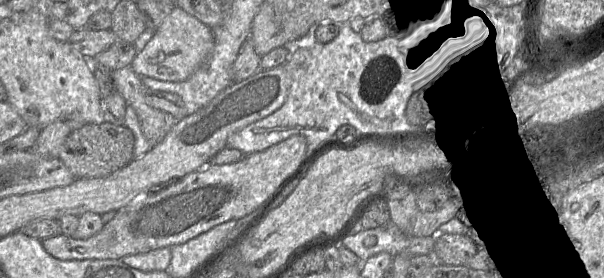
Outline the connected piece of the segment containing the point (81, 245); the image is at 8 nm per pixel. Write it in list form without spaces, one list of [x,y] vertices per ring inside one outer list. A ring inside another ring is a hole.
[[[292,135],[287,139],[263,150],[246,155],[242,160],[223,165],[207,164],[198,171],[169,182],[156,192],[148,191],[135,197],[128,205],[117,210],[114,218],[102,230],[87,239],[77,239],[59,234],[42,240],[44,249],[60,260],[122,259],[127,255],[146,253],[154,249],[183,244],[211,228],[254,213],[294,176],[302,165],[313,155],[317,146],[308,152],[307,141],[302,135]]]

